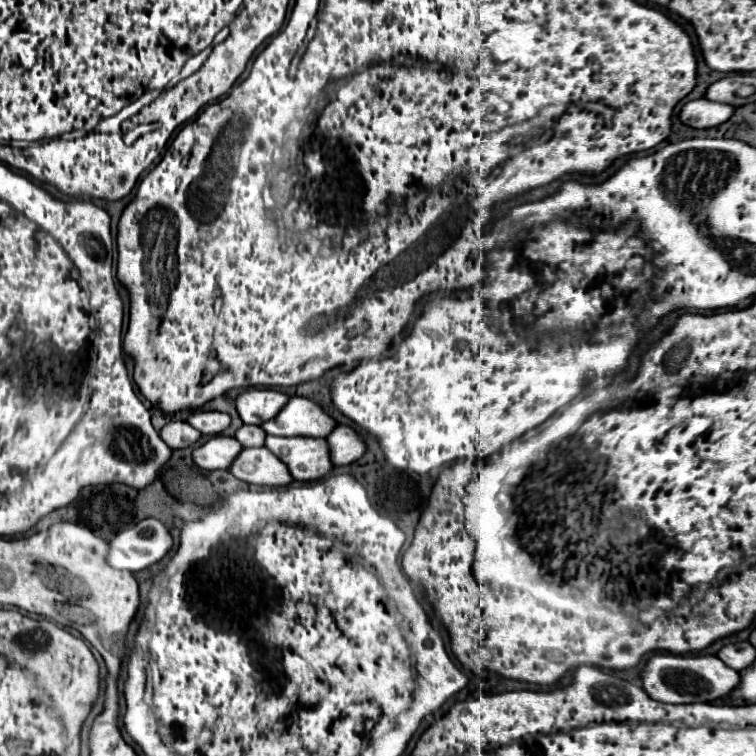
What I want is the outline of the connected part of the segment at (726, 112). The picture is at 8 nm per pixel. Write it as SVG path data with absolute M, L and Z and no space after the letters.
M702 97L702 99L690 101L682 107L680 121L690 127L710 129L710 127L718 127L718 125L726 123L732 113L734 113L734 107L730 107L726 103L714 103L714 101Z

